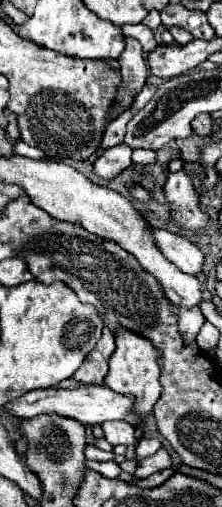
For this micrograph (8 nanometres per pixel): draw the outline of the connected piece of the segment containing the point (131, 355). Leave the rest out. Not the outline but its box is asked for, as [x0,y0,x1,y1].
[103,326,163,414]

